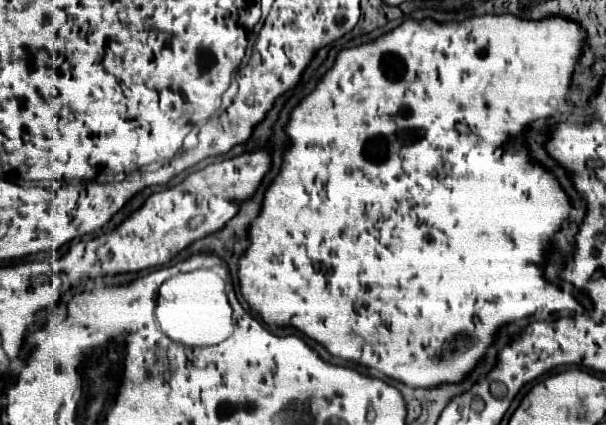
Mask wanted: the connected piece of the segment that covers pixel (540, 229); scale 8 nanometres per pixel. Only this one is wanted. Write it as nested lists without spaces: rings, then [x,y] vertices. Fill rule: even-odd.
[[[475,16],[461,24],[405,20],[405,24],[381,36],[373,44],[343,50],[333,66],[335,72],[331,68],[323,76],[323,84],[319,82],[315,92],[293,112],[291,122],[287,124],[291,148],[285,154],[281,174],[265,192],[259,218],[249,230],[251,246],[239,260],[239,280],[241,294],[251,310],[255,310],[267,324],[297,328],[341,360],[363,364],[369,370],[387,374],[413,388],[433,388],[441,382],[463,380],[477,364],[477,356],[479,360],[483,358],[495,338],[495,332],[511,320],[515,323],[531,316],[531,324],[547,320],[547,314],[553,312],[579,310],[579,302],[569,292],[563,292],[559,286],[553,286],[543,278],[545,250],[551,236],[559,232],[563,220],[569,216],[571,204],[555,176],[529,160],[523,144],[523,130],[529,122],[539,118],[547,118],[557,112],[573,112],[573,106],[567,102],[567,90],[575,70],[573,64],[579,62],[583,46],[585,38],[579,24],[559,16],[541,22],[519,20],[515,16]],[[431,322],[437,330],[431,328]],[[451,338],[461,338],[461,344],[453,344]]]

